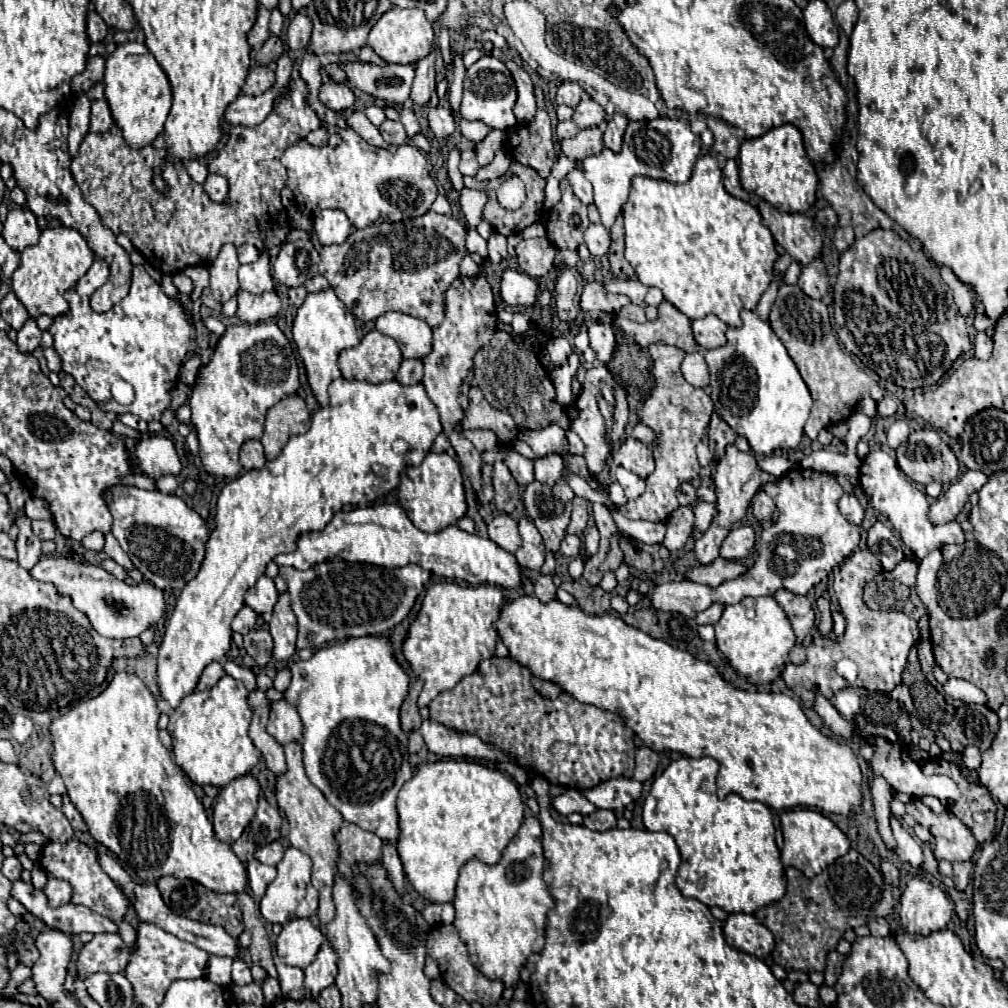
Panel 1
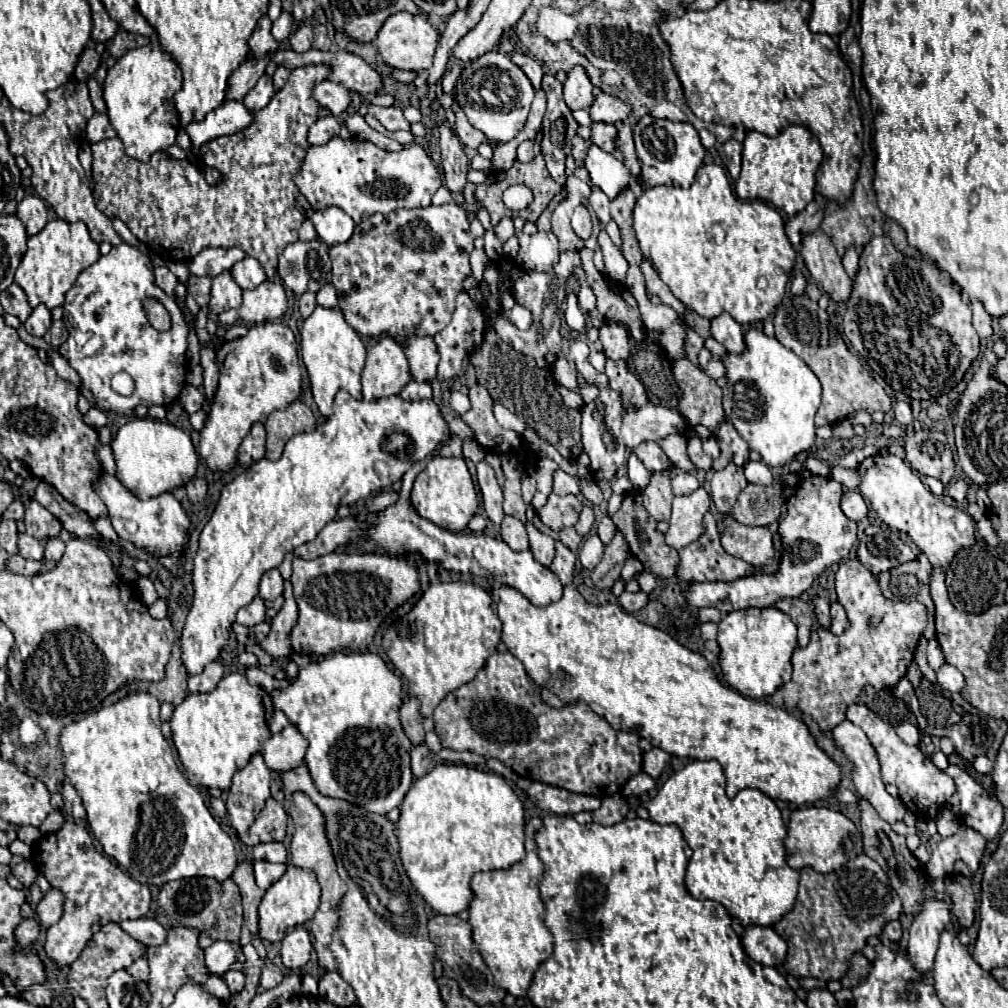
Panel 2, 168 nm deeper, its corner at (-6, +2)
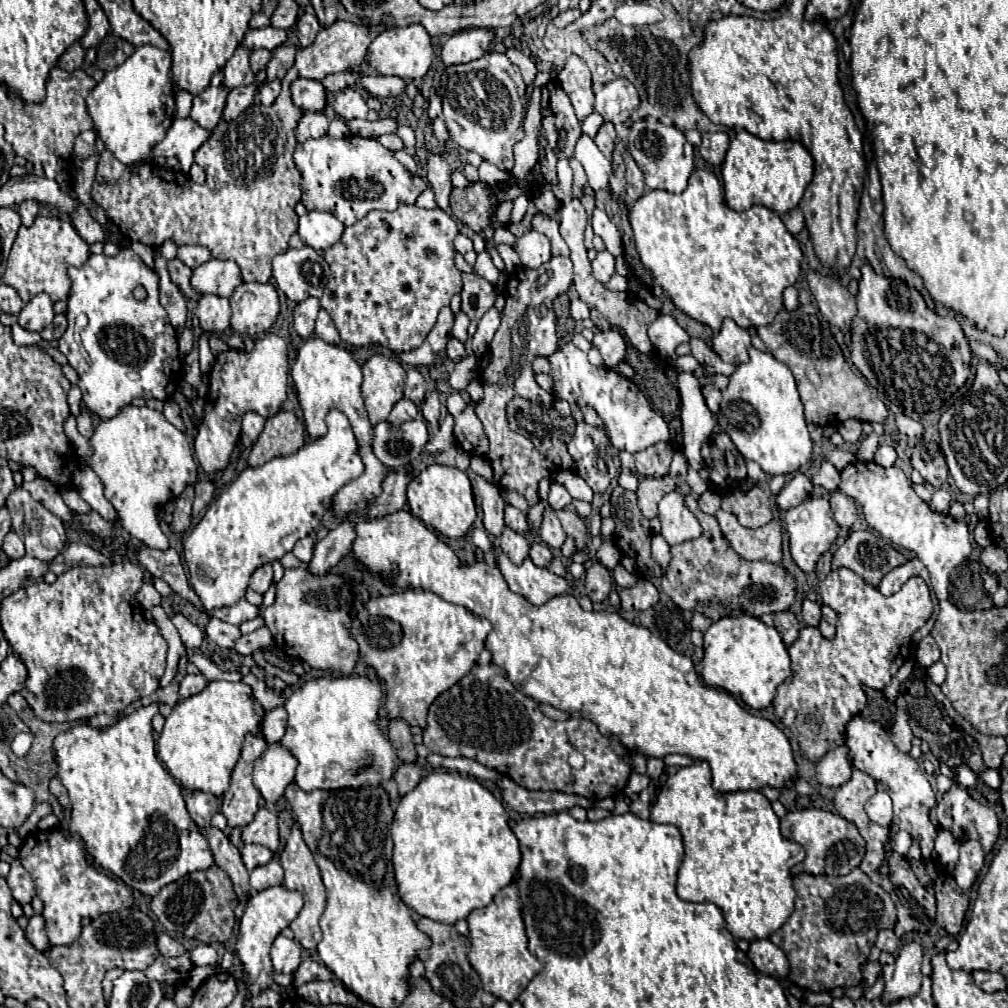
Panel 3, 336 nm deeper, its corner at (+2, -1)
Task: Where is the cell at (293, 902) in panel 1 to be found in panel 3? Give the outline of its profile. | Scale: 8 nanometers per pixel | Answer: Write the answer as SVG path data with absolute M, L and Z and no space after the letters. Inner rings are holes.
M283 884L261 890L253 898L249 898L245 914L239 922L239 938L237 938L237 948L235 948L239 960L243 962L243 968L247 972L249 996L259 994L261 990L265 990L273 984L273 980L271 980L273 966L271 966L271 956L269 956L271 944L279 936L279 932L297 918L301 908L303 908L303 896L295 890L285 888Z

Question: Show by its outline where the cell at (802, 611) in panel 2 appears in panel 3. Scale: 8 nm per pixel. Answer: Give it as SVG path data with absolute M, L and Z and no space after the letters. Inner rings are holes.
M789 610L775 612L775 614L763 614L761 620L765 624L769 624L769 626L775 626L779 630L779 634L783 636L783 642L787 646L791 646L797 640L797 636L799 636L799 620Z

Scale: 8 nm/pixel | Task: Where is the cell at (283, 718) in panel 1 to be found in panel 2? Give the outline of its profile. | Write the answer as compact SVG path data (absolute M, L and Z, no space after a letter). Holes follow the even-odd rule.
M285 727L281 733L275 733L263 745L265 765L277 773L285 773L287 769L299 767L303 763L307 751L307 739L293 727Z

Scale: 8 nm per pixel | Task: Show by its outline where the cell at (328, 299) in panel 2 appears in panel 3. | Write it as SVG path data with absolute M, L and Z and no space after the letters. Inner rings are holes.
M323 308L319 310L319 316L317 316L315 334L319 334L319 338L327 340L329 344L341 344L339 332L337 332L337 328L333 326L333 320L331 320L331 316L329 316L329 314L327 314Z

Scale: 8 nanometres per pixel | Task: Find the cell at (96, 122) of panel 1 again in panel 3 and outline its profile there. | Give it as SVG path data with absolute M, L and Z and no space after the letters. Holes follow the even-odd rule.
M87 130L87 132L81 132L77 138L75 138L75 148L73 148L73 156L75 158L89 158L95 154L95 132L93 130Z

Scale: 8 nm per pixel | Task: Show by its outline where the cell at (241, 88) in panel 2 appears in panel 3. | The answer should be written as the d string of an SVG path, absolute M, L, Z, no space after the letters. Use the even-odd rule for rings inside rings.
M223 84L209 86L201 96L193 98L193 108L189 116L203 128L209 128L209 130L215 128L215 124L223 114L227 96L229 96L229 88L225 88Z

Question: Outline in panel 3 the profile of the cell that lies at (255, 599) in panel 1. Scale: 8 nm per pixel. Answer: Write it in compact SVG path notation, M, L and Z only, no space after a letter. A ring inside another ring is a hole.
M265 564L265 566L257 568L257 570L253 572L253 576L251 576L251 588L253 588L255 592L259 592L259 594L265 594L265 592L269 590L271 582L273 582L271 564Z

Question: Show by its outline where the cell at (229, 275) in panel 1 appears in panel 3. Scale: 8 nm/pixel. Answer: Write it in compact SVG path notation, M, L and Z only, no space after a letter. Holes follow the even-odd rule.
M203 294L197 304L197 318L205 332L225 330L231 318L229 298L223 298L217 294Z

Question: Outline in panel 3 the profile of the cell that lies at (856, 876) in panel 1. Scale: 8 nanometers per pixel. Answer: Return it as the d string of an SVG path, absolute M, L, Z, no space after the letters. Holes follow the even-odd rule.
M853 868L847 876L811 876L799 874L793 878L797 890L795 910L789 920L769 936L769 940L779 946L789 960L789 980L799 988L811 992L831 992L833 988L849 988L861 980L861 964L869 958L869 950L875 944L877 932L895 926L895 904L891 896L861 870Z

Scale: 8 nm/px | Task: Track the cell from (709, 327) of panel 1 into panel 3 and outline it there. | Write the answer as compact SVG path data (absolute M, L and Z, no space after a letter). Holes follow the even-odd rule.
M731 318L723 320L721 330L713 336L713 350L721 356L721 360L731 364L743 364L749 360L747 350L751 346L749 332L739 328Z

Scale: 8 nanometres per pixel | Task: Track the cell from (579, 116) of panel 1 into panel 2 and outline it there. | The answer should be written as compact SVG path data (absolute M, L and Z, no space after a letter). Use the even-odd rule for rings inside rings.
M599 91L591 109L591 119L593 123L597 121L603 121L603 123L619 123L619 121L625 121L629 119L631 115L631 107L627 101L619 99L617 95L611 95L611 93L605 93L605 91Z

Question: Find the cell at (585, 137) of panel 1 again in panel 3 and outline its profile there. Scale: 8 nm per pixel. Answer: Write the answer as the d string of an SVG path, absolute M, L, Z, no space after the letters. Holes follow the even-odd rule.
M605 122L605 124L599 128L599 132L597 132L597 136L595 136L593 140L595 140L597 148L603 152L603 156L611 158L613 142L615 142L615 128L613 128L613 124L607 124L607 122Z

